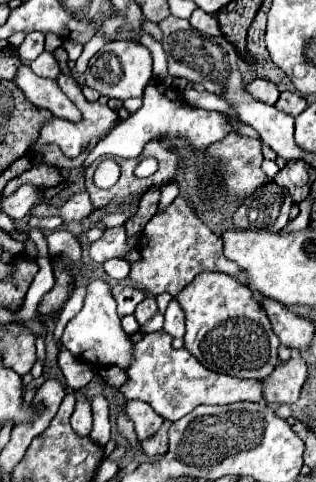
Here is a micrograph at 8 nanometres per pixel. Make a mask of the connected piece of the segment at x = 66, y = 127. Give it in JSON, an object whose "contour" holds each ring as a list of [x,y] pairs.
{"contour":[[[60,74],[60,78],[58,78],[58,86],[60,86],[60,88],[66,92],[66,96],[70,96],[70,100],[74,100],[74,104],[80,108],[80,112],[82,112],[82,120],[80,120],[78,124],[76,124],[76,122],[70,122],[70,120],[64,120],[64,118],[54,118],[54,120],[46,122],[46,124],[42,126],[42,130],[40,130],[40,138],[38,138],[38,142],[36,142],[30,150],[34,152],[34,148],[36,148],[38,144],[50,144],[50,142],[56,142],[56,144],[62,148],[64,156],[68,156],[68,158],[76,158],[76,156],[82,152],[82,146],[84,146],[84,144],[90,144],[94,138],[100,138],[100,136],[108,134],[108,132],[112,130],[112,126],[118,122],[118,114],[116,114],[114,110],[110,110],[108,106],[100,106],[98,102],[88,102],[88,100],[84,98],[84,94],[80,92],[78,82],[76,82],[72,76]]]}

